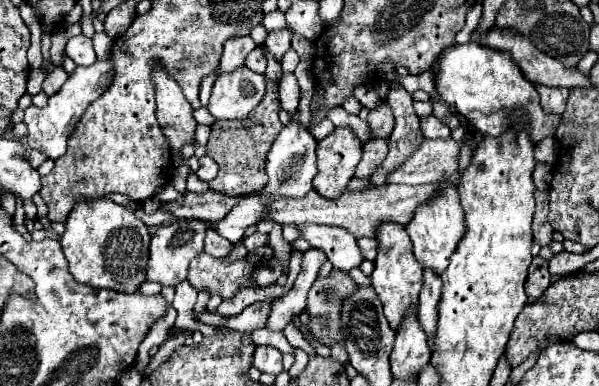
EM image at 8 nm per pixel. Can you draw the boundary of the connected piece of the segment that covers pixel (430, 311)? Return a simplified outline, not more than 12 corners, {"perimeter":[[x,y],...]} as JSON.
{"perimeter":[[424,271],[418,319],[428,339],[436,335],[442,281]]}

